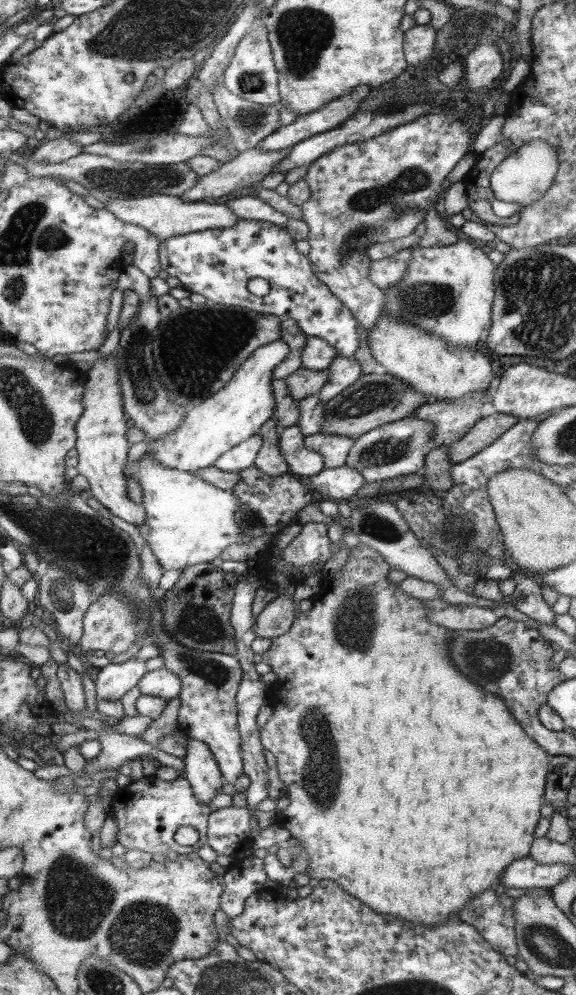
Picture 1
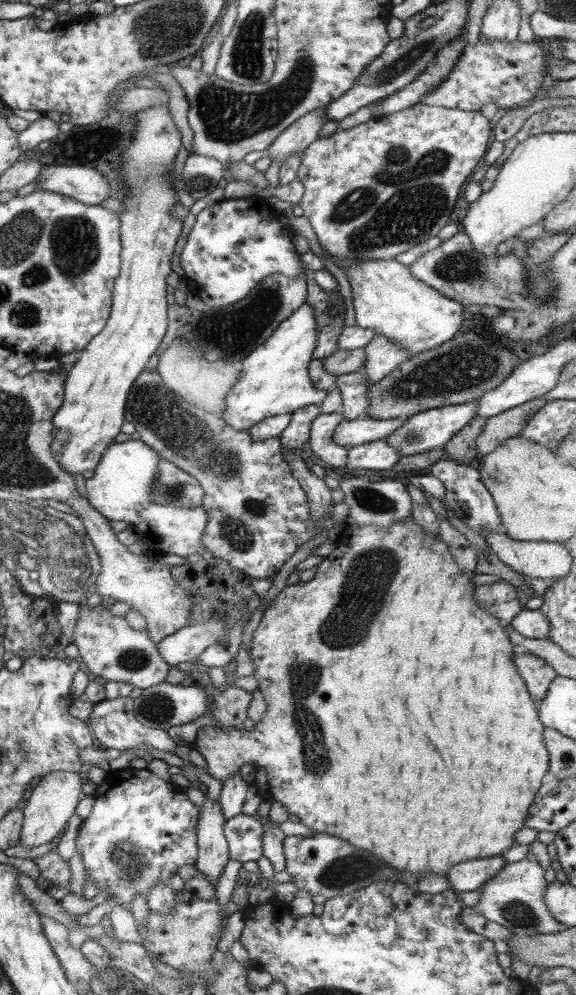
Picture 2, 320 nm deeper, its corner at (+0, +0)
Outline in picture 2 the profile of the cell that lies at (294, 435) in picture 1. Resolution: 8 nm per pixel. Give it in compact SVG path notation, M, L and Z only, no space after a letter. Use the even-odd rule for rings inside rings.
M340 412L332 414L320 413L311 424L309 442L316 460L324 467L332 468L346 466L348 462L348 448L333 439L335 428L344 420Z

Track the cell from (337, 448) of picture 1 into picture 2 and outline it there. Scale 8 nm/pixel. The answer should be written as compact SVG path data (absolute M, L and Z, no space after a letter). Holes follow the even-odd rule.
M360 417L354 420L344 419L336 428L333 439L342 446L352 448L372 441L386 439L405 423L405 419L378 419Z

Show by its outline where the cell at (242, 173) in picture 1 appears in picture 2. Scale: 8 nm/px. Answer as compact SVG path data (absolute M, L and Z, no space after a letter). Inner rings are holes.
M327 106L311 110L285 128L268 148L271 160L284 162L291 154L302 154L319 138L318 134L327 121L326 111Z

